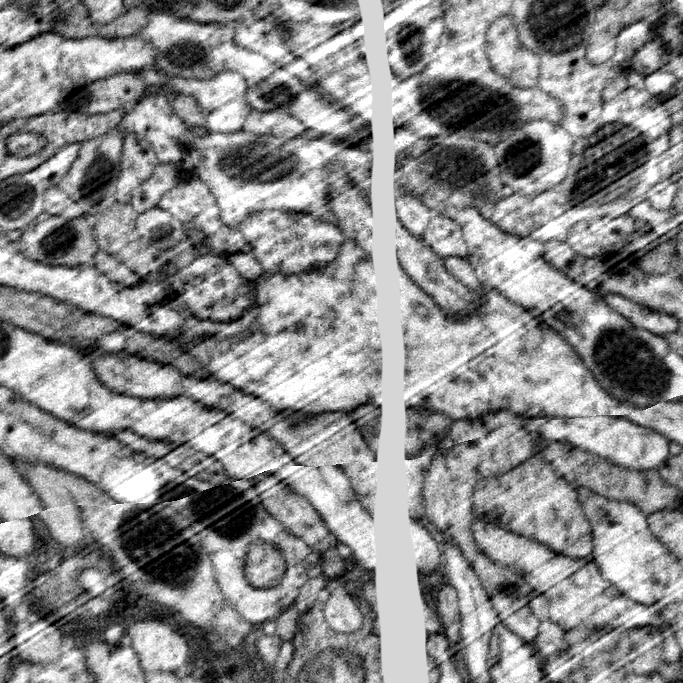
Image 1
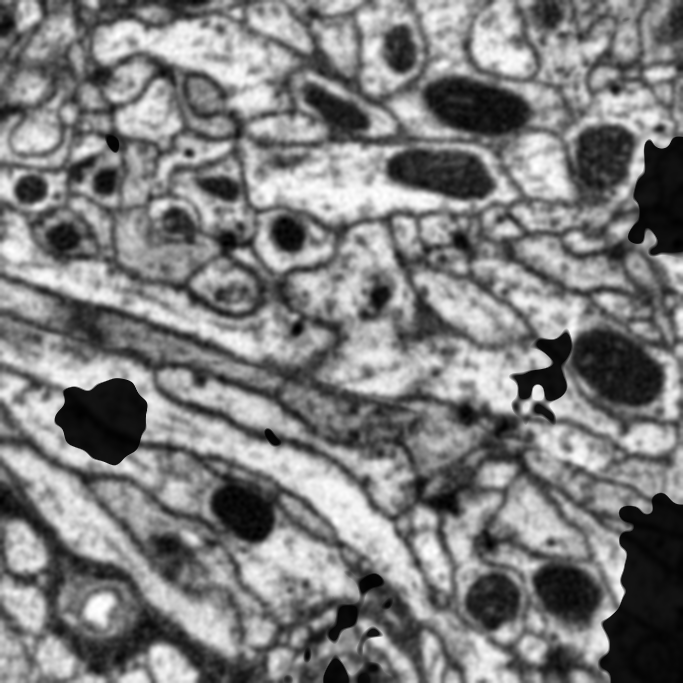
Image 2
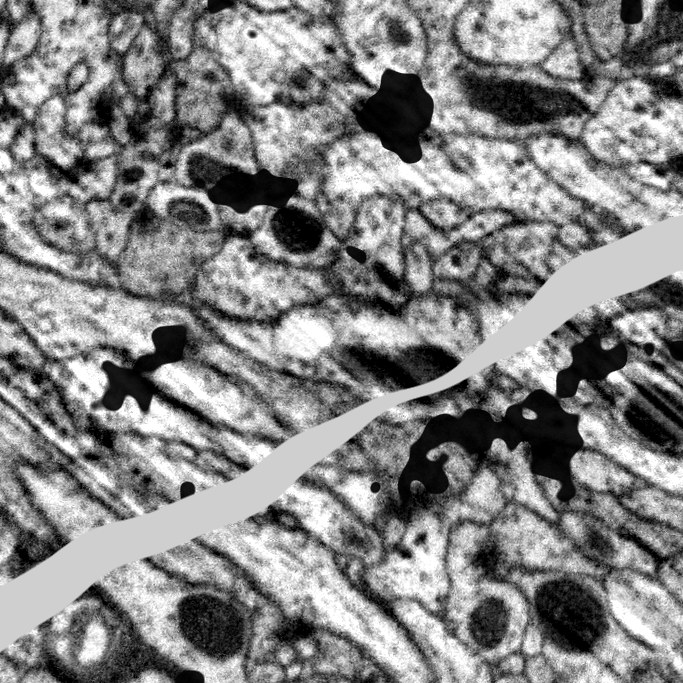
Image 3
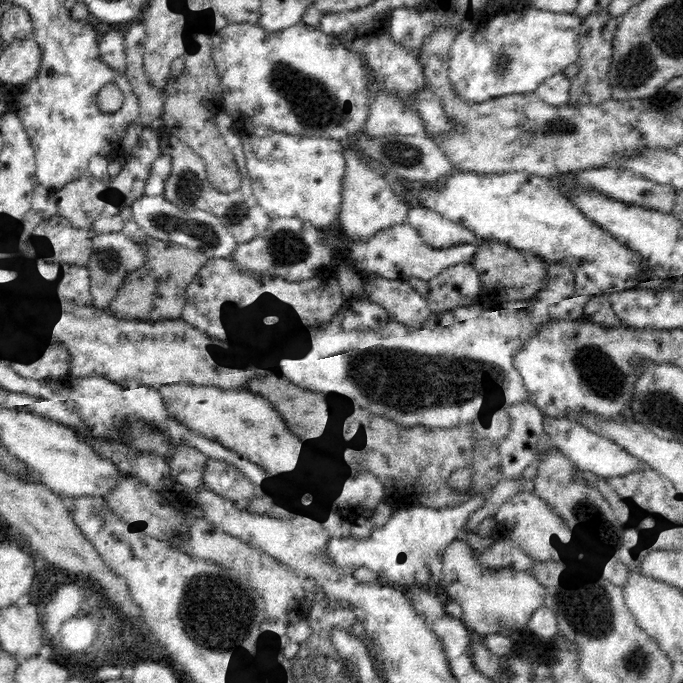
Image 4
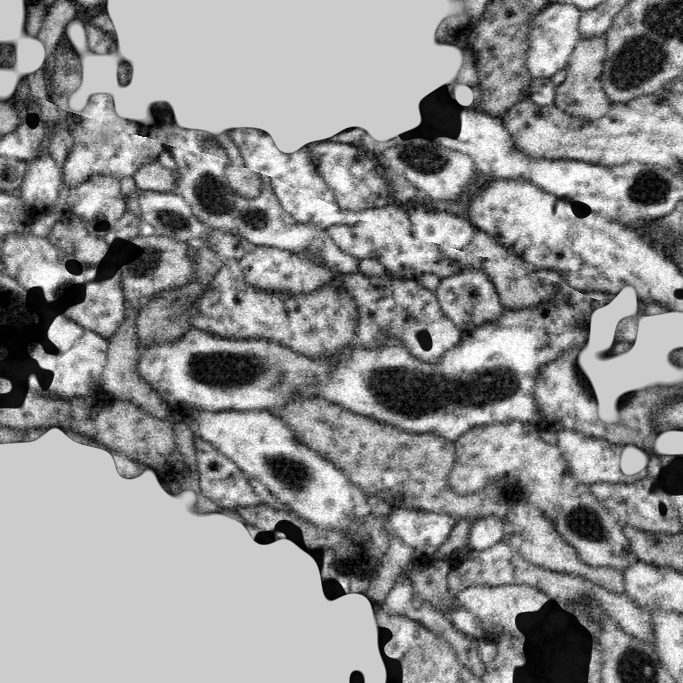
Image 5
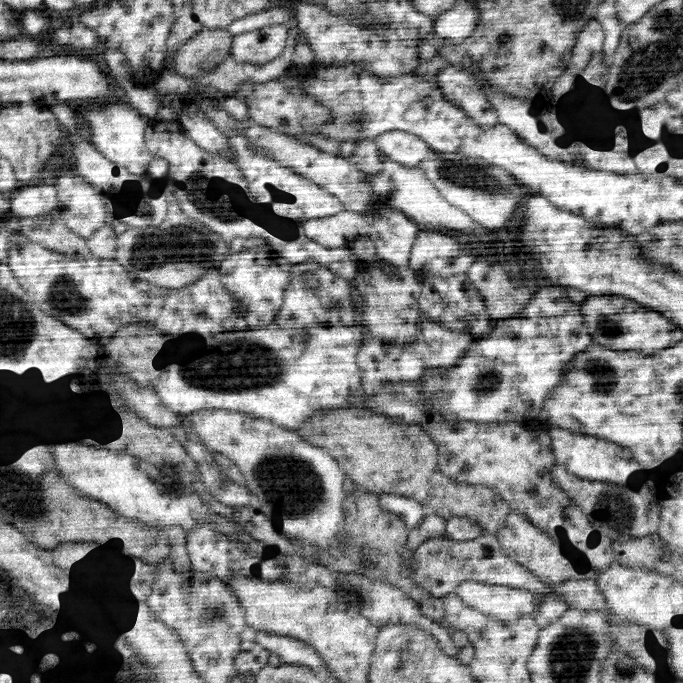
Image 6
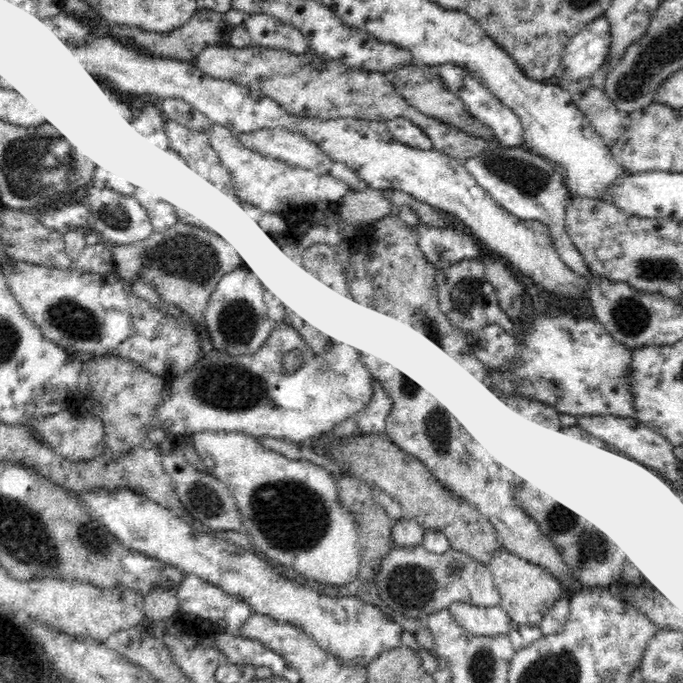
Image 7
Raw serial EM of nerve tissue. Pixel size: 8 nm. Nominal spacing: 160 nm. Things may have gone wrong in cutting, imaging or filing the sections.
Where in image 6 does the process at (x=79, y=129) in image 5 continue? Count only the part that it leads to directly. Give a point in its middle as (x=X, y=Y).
(x=118, y=131)

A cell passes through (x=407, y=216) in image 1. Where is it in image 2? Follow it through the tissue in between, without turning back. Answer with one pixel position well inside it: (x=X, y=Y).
(x=409, y=247)

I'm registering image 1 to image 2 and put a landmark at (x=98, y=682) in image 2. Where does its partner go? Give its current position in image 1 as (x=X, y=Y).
(x=75, y=675)

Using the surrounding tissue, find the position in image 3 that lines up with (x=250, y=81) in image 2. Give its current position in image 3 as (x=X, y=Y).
(x=256, y=66)

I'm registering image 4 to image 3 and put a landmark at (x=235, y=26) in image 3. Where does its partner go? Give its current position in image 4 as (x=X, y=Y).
(x=233, y=47)

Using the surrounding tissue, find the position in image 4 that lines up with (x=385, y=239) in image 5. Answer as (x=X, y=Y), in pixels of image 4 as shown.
(x=360, y=237)

